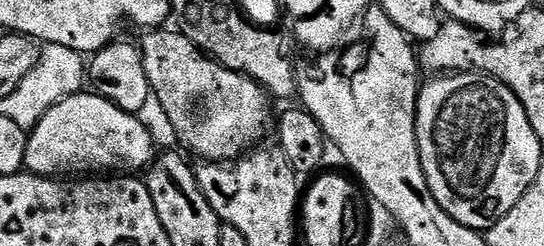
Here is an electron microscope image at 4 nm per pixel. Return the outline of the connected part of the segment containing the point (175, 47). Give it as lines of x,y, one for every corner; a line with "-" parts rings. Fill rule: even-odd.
145,30
144,40
138,43
155,102
160,102
185,152
193,151
204,161
235,160
249,145
259,144
267,131
269,134
274,123
273,100
261,83
208,58
183,30
168,30

